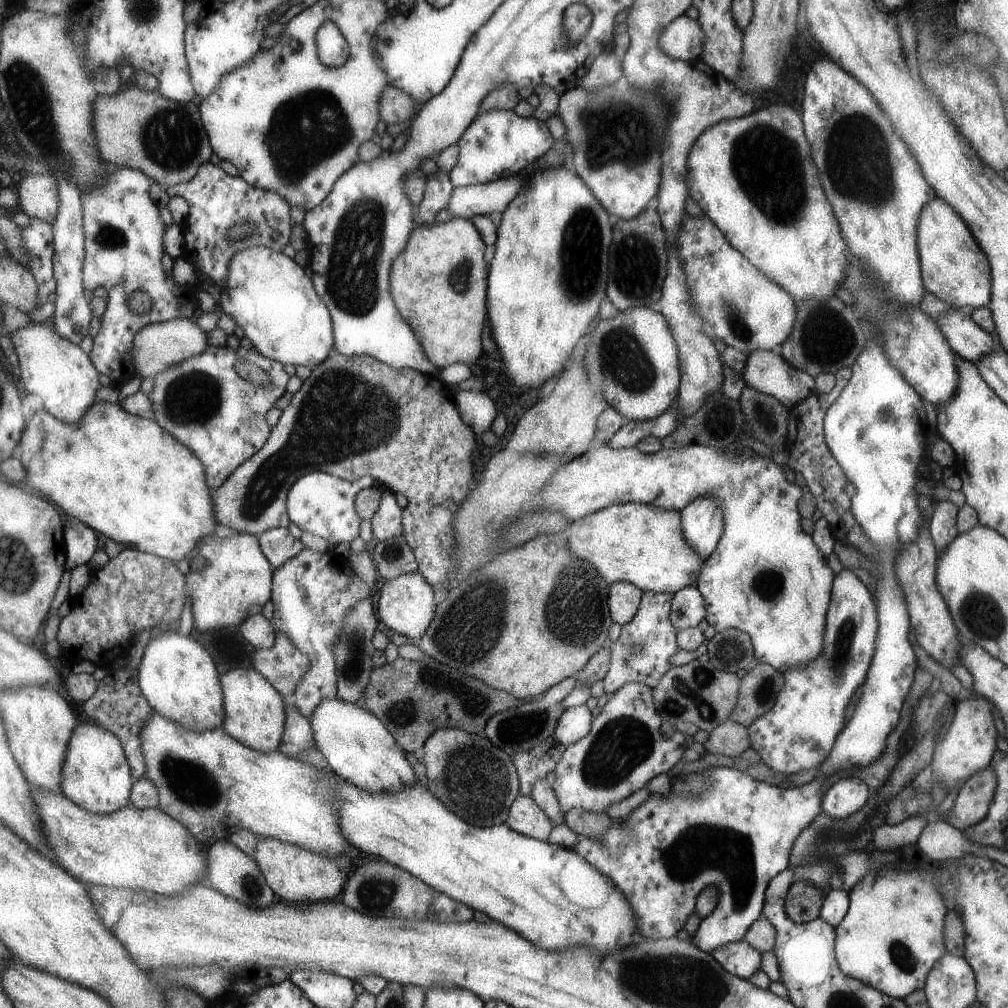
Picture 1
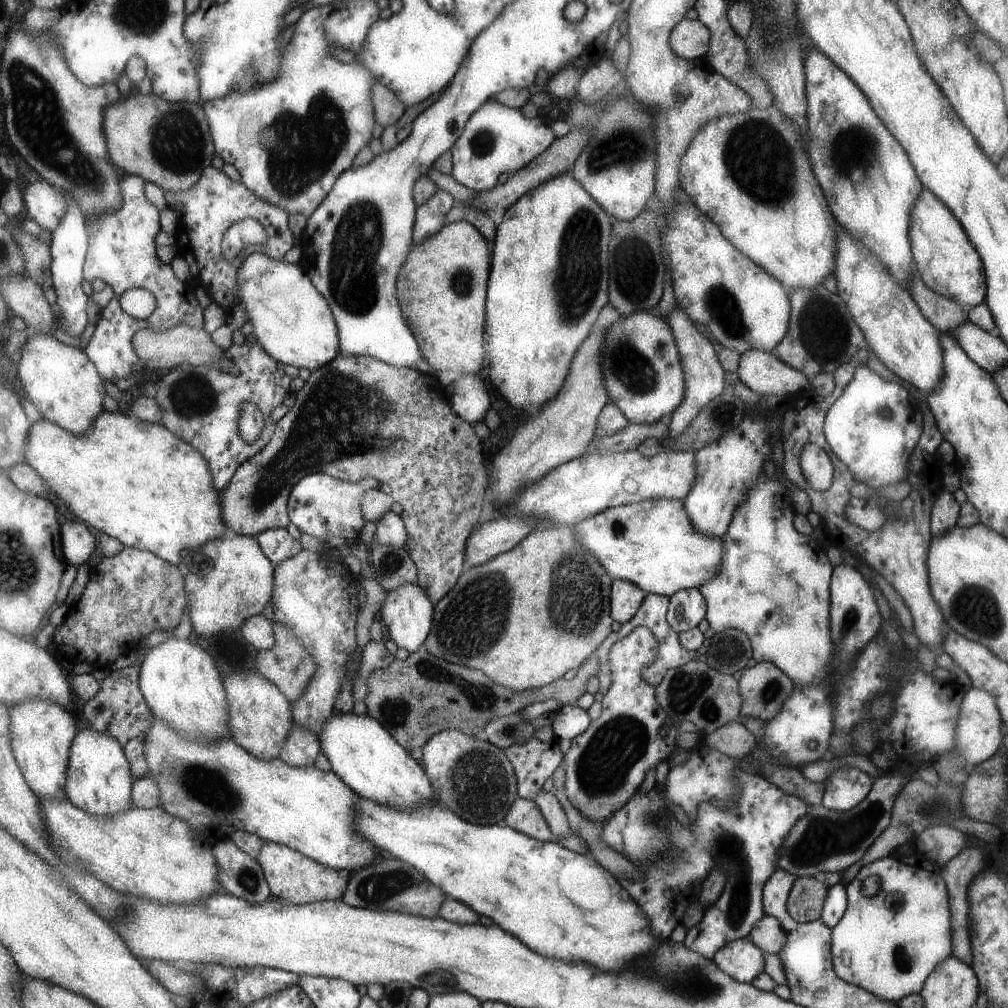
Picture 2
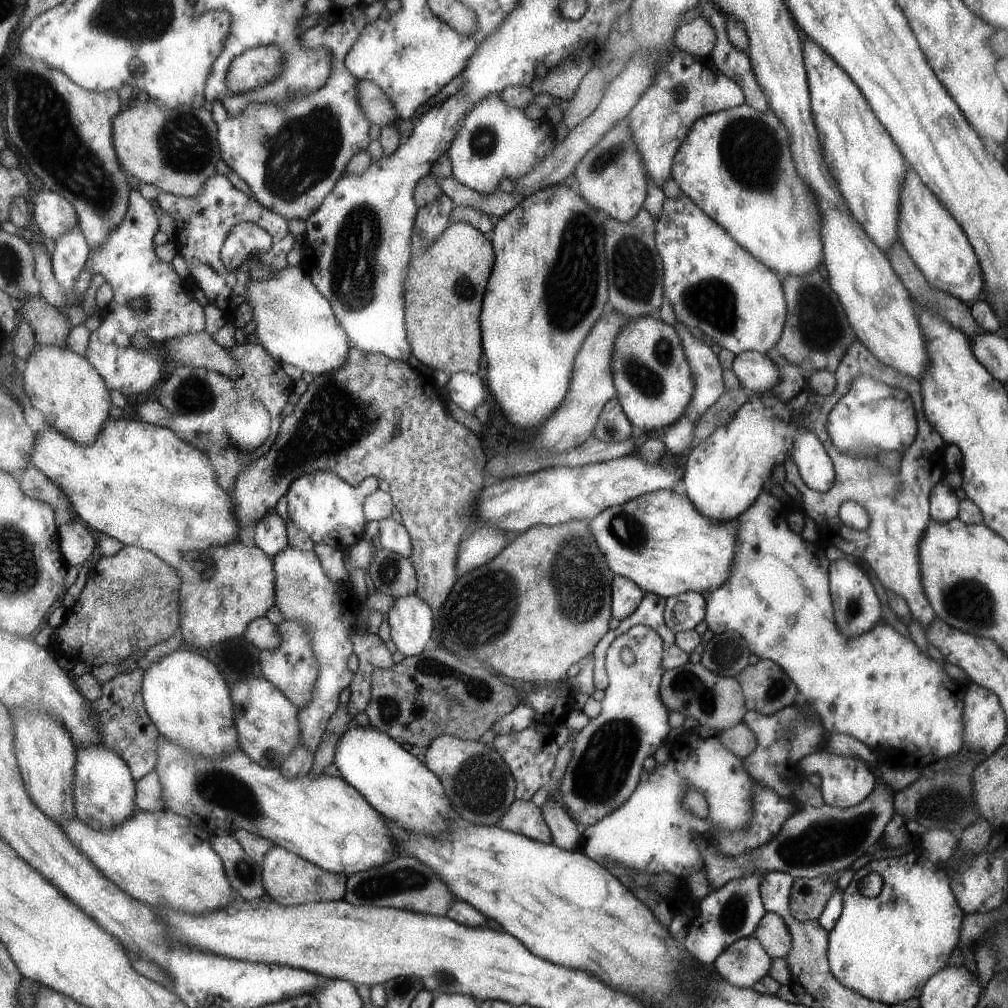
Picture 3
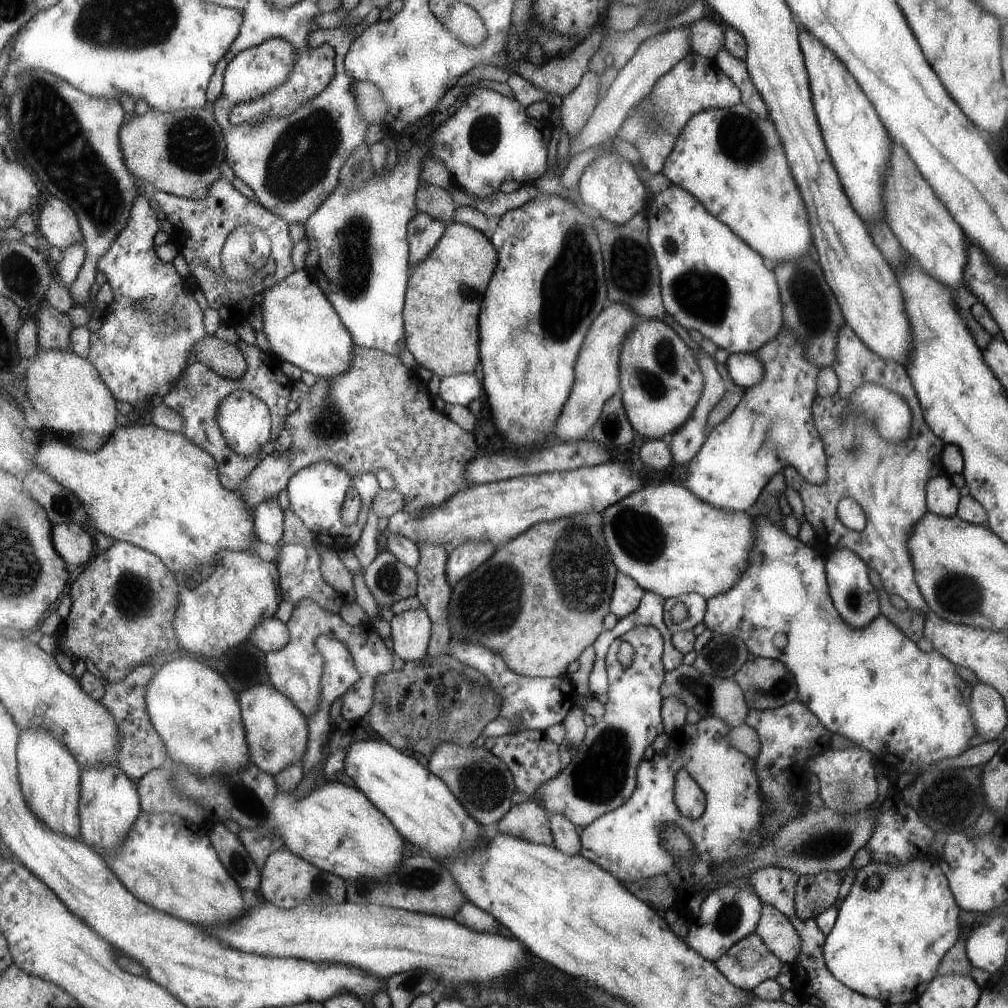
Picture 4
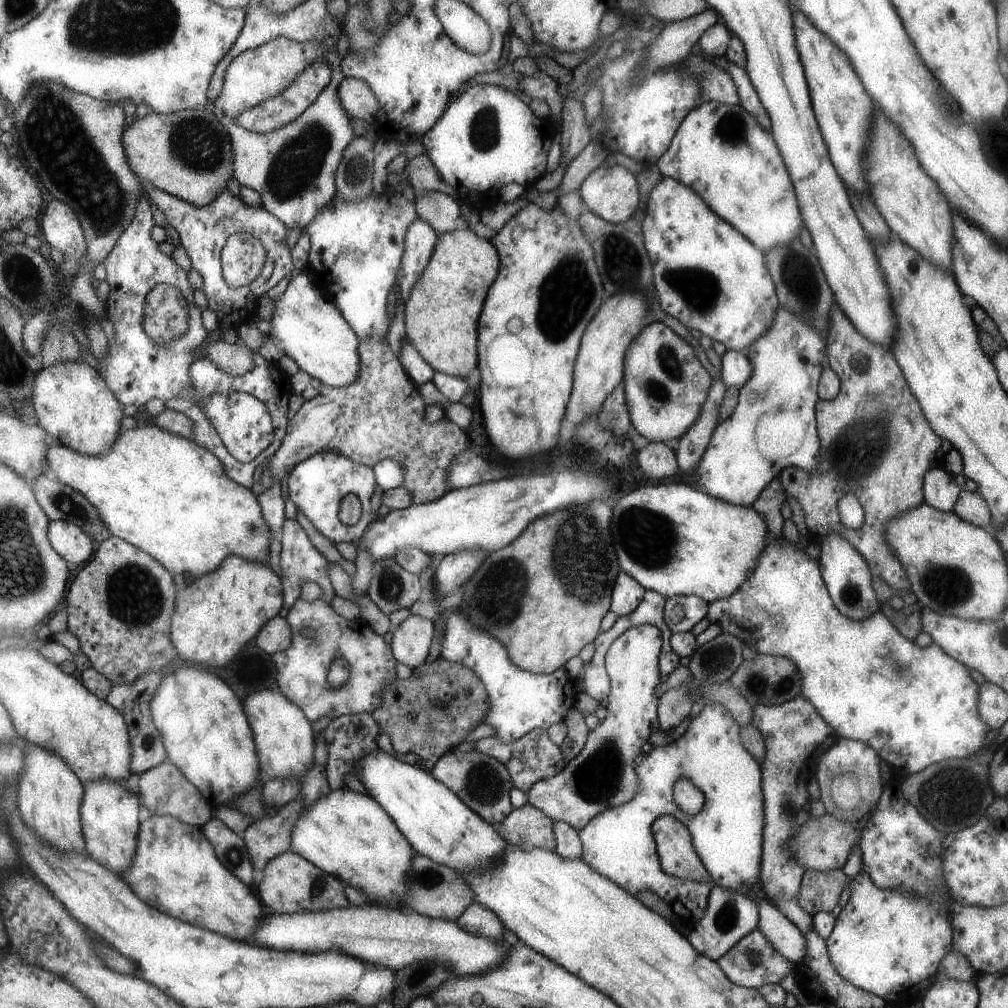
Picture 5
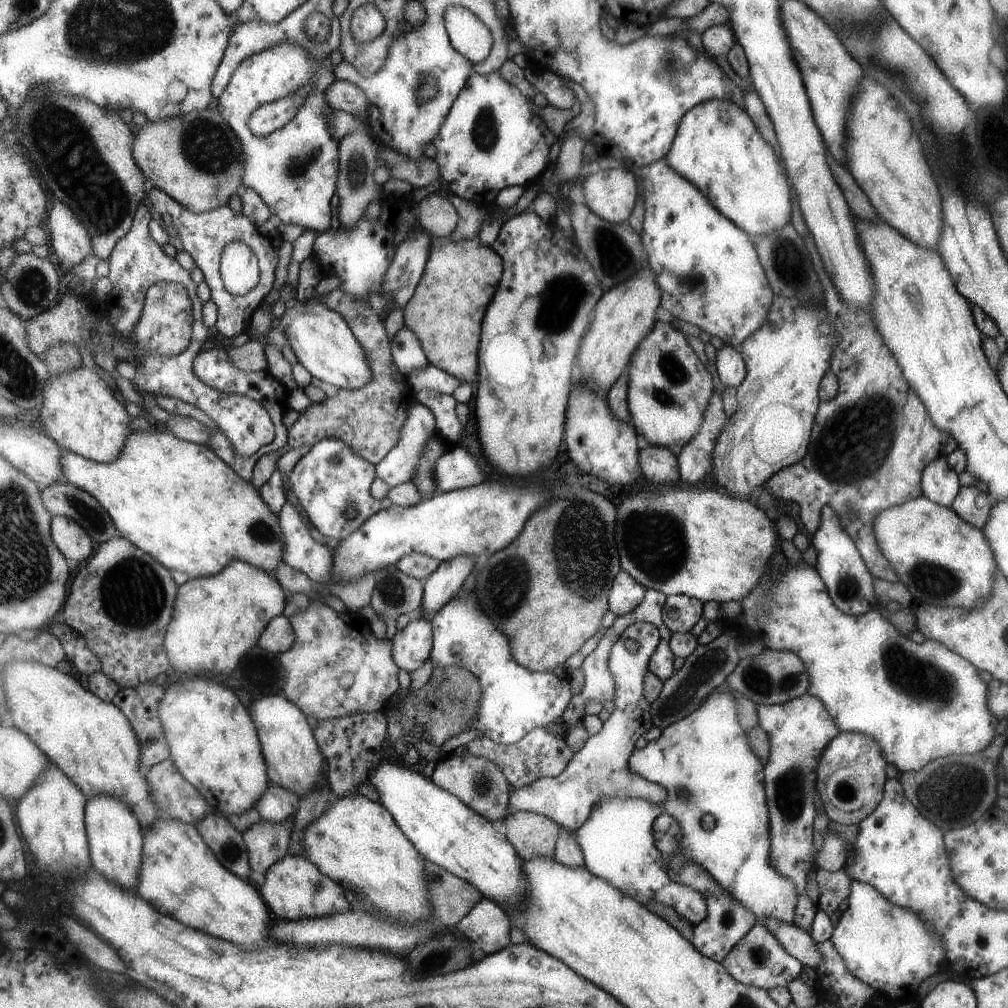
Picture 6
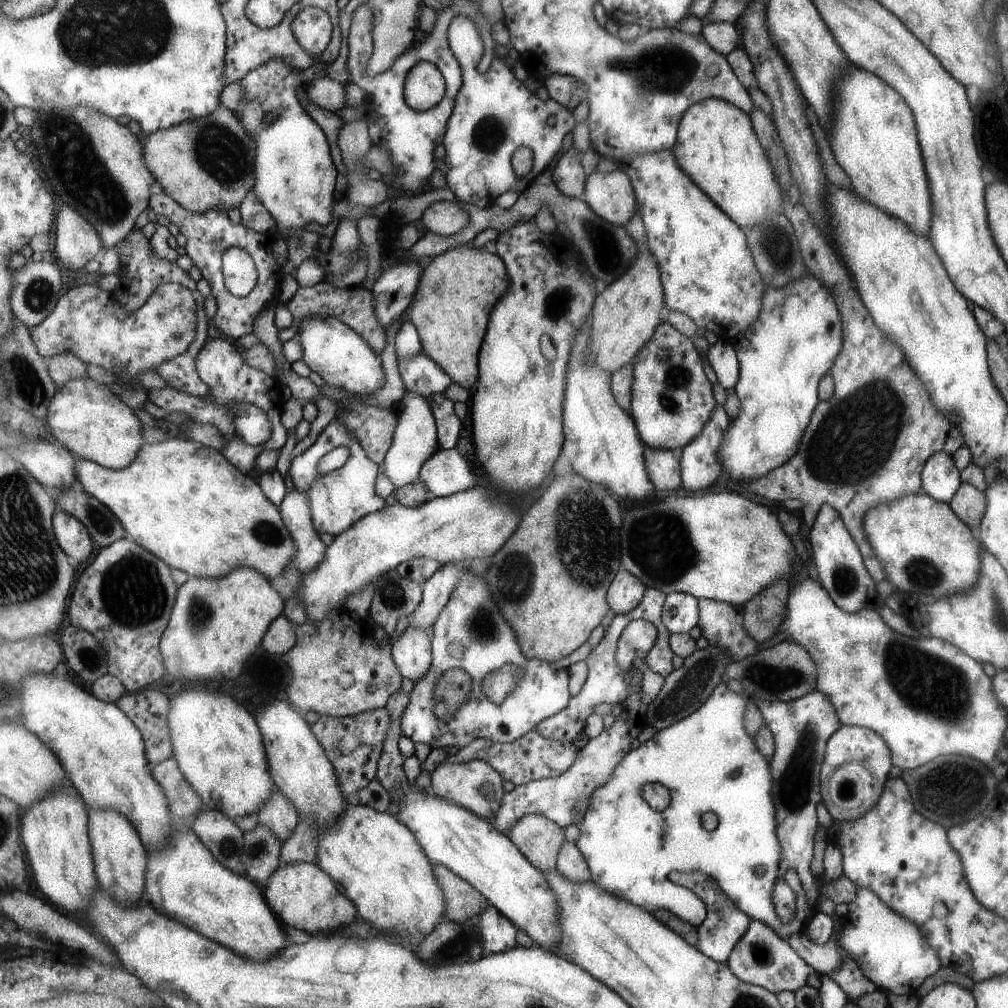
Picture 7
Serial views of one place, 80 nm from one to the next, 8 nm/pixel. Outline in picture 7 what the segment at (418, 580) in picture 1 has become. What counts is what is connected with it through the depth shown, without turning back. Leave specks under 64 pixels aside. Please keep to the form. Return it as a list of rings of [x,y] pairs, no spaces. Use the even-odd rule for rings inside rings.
[[[409,627],[392,640],[401,675],[415,681],[430,671],[434,661],[432,638],[432,630]]]

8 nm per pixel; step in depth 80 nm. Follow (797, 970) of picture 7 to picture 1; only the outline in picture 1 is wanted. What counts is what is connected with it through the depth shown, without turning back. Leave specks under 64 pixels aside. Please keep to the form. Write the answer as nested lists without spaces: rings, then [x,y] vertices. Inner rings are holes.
[[[743,939],[718,946],[712,956],[727,972],[745,980],[757,973],[762,964],[761,953]]]

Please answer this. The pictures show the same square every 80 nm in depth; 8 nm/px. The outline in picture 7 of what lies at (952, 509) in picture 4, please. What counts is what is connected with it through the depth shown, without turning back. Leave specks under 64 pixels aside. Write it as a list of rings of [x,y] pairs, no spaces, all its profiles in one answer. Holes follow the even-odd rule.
[[[948,449],[933,454],[922,466],[921,492],[936,501],[948,503],[957,487],[961,484],[959,472],[953,465]]]

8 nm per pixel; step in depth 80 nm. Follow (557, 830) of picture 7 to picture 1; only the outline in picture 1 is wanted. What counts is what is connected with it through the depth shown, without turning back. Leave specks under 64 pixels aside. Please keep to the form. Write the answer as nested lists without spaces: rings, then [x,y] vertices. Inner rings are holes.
[[[520,794],[510,808],[507,824],[521,834],[547,841],[555,828],[554,822],[529,795]]]

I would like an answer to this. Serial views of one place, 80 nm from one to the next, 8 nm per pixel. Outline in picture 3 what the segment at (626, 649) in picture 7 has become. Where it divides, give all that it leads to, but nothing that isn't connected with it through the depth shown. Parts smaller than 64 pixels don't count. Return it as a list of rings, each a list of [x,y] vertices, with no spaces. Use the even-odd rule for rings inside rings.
[[[633,625],[631,630],[618,636],[611,644],[606,658],[606,667],[610,676],[609,688],[605,691],[603,712],[576,736],[574,755],[564,773],[558,793],[548,798],[554,798],[556,803],[574,818],[583,829],[597,824],[608,814],[614,813],[631,798],[631,793],[641,780],[641,762],[645,756],[651,756],[656,748],[663,744],[665,734],[670,730],[668,710],[659,696],[660,678],[662,677],[662,639],[656,630],[645,625]],[[628,647],[634,654],[633,664],[627,666],[621,660],[623,648]]]

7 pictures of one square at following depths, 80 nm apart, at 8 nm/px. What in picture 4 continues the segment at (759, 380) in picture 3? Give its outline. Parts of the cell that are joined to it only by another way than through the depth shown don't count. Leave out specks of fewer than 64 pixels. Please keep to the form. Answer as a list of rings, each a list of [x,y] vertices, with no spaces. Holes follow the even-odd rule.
[[[731,353],[724,364],[731,382],[744,389],[759,382],[762,375],[762,365],[754,353]]]

